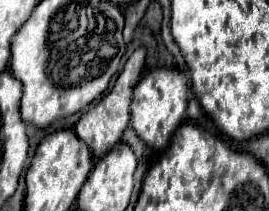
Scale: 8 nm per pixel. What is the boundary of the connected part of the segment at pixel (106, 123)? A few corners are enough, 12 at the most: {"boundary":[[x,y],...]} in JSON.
{"boundary":[[145,49],[127,59],[115,87],[75,125],[95,157],[121,141]]}

